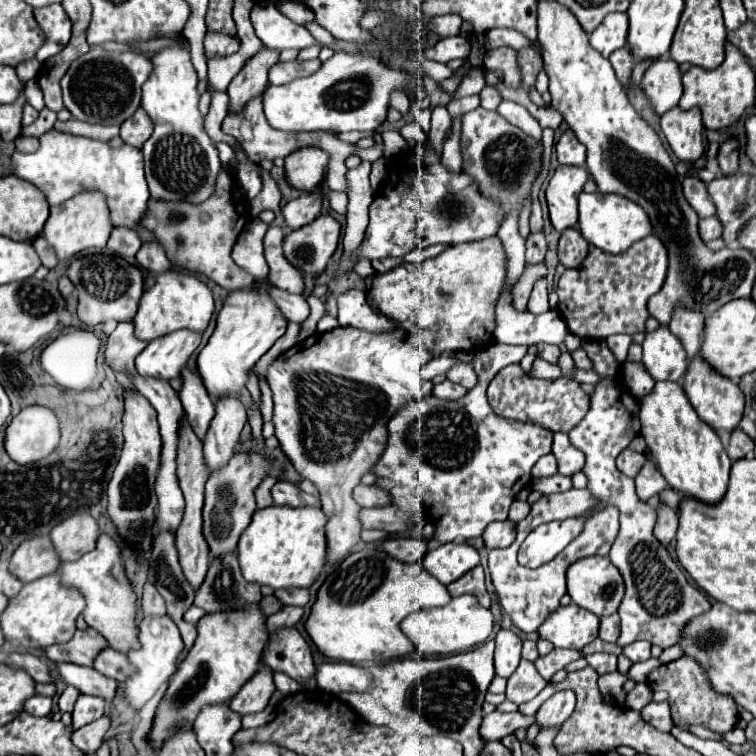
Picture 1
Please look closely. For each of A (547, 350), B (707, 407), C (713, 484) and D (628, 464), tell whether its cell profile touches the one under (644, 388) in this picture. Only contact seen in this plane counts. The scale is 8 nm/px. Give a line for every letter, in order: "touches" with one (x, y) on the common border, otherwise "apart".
A: apart
B: apart
C: touches (650, 392)
D: apart

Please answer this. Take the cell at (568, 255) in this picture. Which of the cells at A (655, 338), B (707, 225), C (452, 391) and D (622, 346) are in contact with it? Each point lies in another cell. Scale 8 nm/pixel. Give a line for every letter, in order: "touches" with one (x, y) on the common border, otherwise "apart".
A: apart
B: apart
C: apart
D: apart

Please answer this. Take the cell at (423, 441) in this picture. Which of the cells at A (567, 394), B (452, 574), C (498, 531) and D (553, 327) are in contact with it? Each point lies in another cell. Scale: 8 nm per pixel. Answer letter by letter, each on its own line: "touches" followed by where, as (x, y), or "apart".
A: touches (507, 417)
B: touches (456, 541)
C: touches (491, 522)
D: touches (510, 343)

